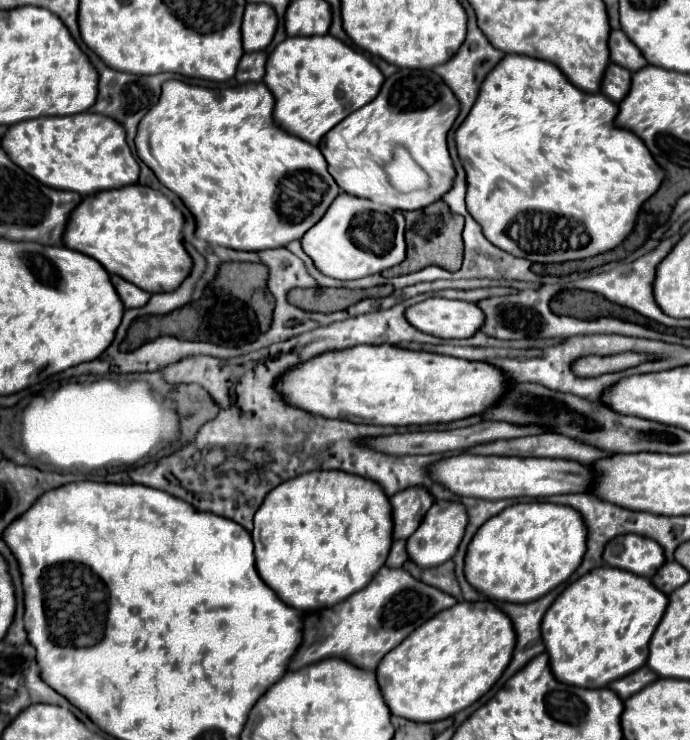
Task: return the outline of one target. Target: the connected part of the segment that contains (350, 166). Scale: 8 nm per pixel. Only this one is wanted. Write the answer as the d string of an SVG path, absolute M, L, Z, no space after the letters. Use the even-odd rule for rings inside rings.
M404 68L384 80L378 96L370 104L352 112L346 120L334 126L320 142L320 150L328 162L328 172L332 172L338 186L348 194L382 202L394 210L420 210L440 200L454 184L456 168L448 152L448 132L458 114L460 102L452 94L450 106L450 88L434 70L420 70L418 86L418 70ZM396 144L410 148L414 160L432 176L432 188L400 194L388 184L384 164L392 158L392 148Z

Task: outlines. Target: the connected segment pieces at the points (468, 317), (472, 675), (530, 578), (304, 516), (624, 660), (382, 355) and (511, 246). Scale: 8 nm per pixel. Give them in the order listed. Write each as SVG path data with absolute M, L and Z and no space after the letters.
M428 298L406 310L406 318L420 332L450 340L470 338L484 326L484 312L462 300Z
M492 600L478 602L458 602L456 606L436 614L432 620L426 620L422 628L416 628L402 644L388 652L382 664L376 670L378 684L386 698L386 704L392 708L392 714L416 722L436 722L450 718L452 714L468 708L478 698L482 698L494 682L502 676L508 660L512 660L512 648L516 646L516 632L512 620L500 612Z
M520 502L484 522L466 554L468 582L492 600L528 602L566 582L586 552L588 530L580 512L552 502Z
M314 470L314 472L306 472L300 474L292 480L286 480L284 484L276 486L262 502L262 506L258 508L258 512L254 514L254 530L252 530L252 538L254 538L254 554L256 554L256 568L260 578L292 608L296 610L312 610L312 608L324 608L324 606L332 606L338 604L340 600L346 600L350 594L362 590L368 580L372 580L372 576L384 566L390 546L392 546L392 506L388 504L388 496L386 492L370 478L364 476L352 476L348 472L336 472L336 470Z
M612 566L594 568L584 574L580 580L572 582L548 608L542 620L542 638L546 644L546 652L550 654L550 666L556 680L564 684L576 684L582 688L602 688L612 680L626 676L646 664L648 660L648 642L668 606L668 596L664 596L658 588L652 588L652 582L644 576L636 576L626 570L618 570Z
M354 346L342 352L326 352L300 364L280 378L276 388L282 396L316 416L342 418L356 424L380 424L380 426L426 426L426 424L448 424L454 420L482 416L488 404L496 404L496 396L508 388L510 380L488 362L470 362L432 352L414 352L398 346Z
M508 54L504 60L488 74L488 80L484 80L484 88L480 88L480 96L464 120L464 124L456 130L456 144L458 144L458 154L464 160L466 174L468 174L468 194L466 194L466 206L472 218L482 226L484 236L496 244L500 250L526 258L530 262L540 262L540 264L554 264L554 262L568 262L568 260L584 260L592 258L596 254L604 254L612 248L616 248L636 226L638 210L640 206L660 188L664 180L664 170L656 164L648 148L644 148L644 142L636 138L634 132L618 128L614 122L618 112L618 104L608 100L608 96L602 94L588 94L584 96L582 90L578 90L574 84L568 82L568 78L550 62L538 60L538 58L528 58L528 56L518 56L518 54Z

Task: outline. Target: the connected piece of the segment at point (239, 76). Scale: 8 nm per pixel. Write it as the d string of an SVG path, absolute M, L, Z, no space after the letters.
M248 52L242 56L236 72L236 80L244 82L260 82L266 72L266 52Z

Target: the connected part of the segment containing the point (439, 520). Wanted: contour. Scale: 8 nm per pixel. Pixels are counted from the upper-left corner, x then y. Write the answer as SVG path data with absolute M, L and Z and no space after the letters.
M456 500L434 502L432 508L428 510L428 514L424 516L422 524L418 526L418 530L408 538L408 546L406 546L408 556L424 568L444 564L446 560L450 560L456 554L458 544L462 542L466 524L468 524L468 514L466 514L466 508L462 502L456 502Z

